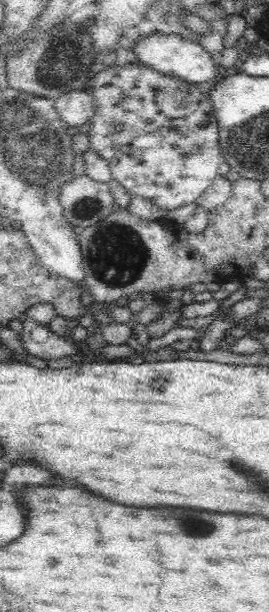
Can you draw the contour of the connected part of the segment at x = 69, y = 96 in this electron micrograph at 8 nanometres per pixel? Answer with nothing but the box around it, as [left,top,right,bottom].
[53,88,95,129]

